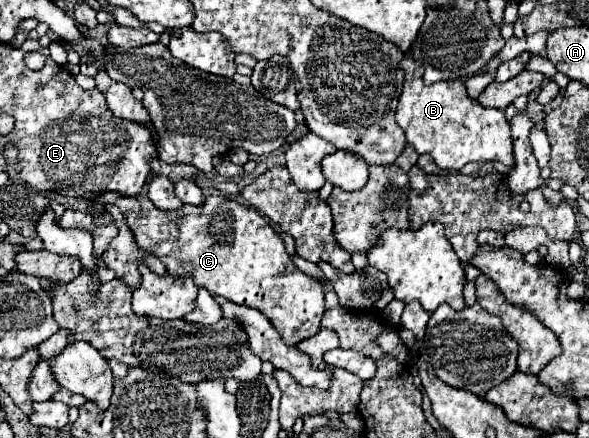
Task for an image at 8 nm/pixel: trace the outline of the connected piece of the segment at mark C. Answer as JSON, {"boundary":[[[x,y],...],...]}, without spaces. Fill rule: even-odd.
{"boundary":[[[103,193],[95,201],[91,215],[101,215],[105,203],[113,203],[121,209],[121,213],[127,219],[127,225],[131,227],[131,231],[135,235],[137,245],[141,249],[153,251],[153,255],[163,261],[163,265],[167,267],[169,273],[191,275],[195,285],[205,287],[211,295],[225,297],[227,301],[233,301],[235,305],[259,309],[273,323],[273,327],[279,331],[281,339],[287,345],[297,345],[299,341],[303,341],[319,331],[321,317],[325,313],[321,283],[317,279],[301,273],[295,267],[295,263],[291,261],[291,255],[285,251],[285,243],[283,243],[281,235],[255,209],[249,209],[223,195],[211,195],[205,199],[203,205],[183,205],[179,211],[159,211],[143,195],[125,197],[119,193]]]}

